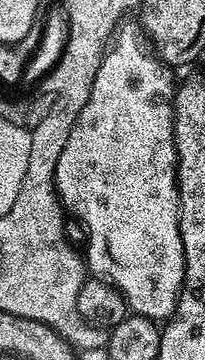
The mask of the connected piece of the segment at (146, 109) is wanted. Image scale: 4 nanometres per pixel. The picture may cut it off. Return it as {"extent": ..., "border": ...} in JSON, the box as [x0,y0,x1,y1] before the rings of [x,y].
{"extent":[54,20,184,320],"border":[[[126,20],[119,25],[114,31],[114,37],[106,51],[104,60],[100,64],[100,72],[96,72],[96,80],[92,80],[92,92],[88,96],[88,104],[84,104],[84,108],[80,108],[80,116],[76,116],[76,124],[72,124],[72,132],[68,132],[68,140],[64,140],[64,148],[60,152],[60,156],[56,160],[56,168],[54,169],[54,191],[58,194],[58,200],[62,203],[63,211],[67,215],[75,214],[82,221],[82,226],[86,229],[86,250],[84,246],[84,261],[88,267],[89,273],[95,278],[105,279],[115,287],[121,294],[127,307],[133,313],[139,314],[142,317],[151,318],[153,320],[165,320],[174,313],[174,308],[178,303],[178,293],[182,290],[182,280],[184,278],[184,244],[180,236],[180,228],[178,227],[178,153],[176,152],[176,144],[174,143],[174,92],[176,89],[176,81],[174,82],[175,71],[171,69],[157,54],[154,53],[154,48],[150,44],[149,38],[146,37],[146,31],[142,29],[137,21],[130,22]]]}

